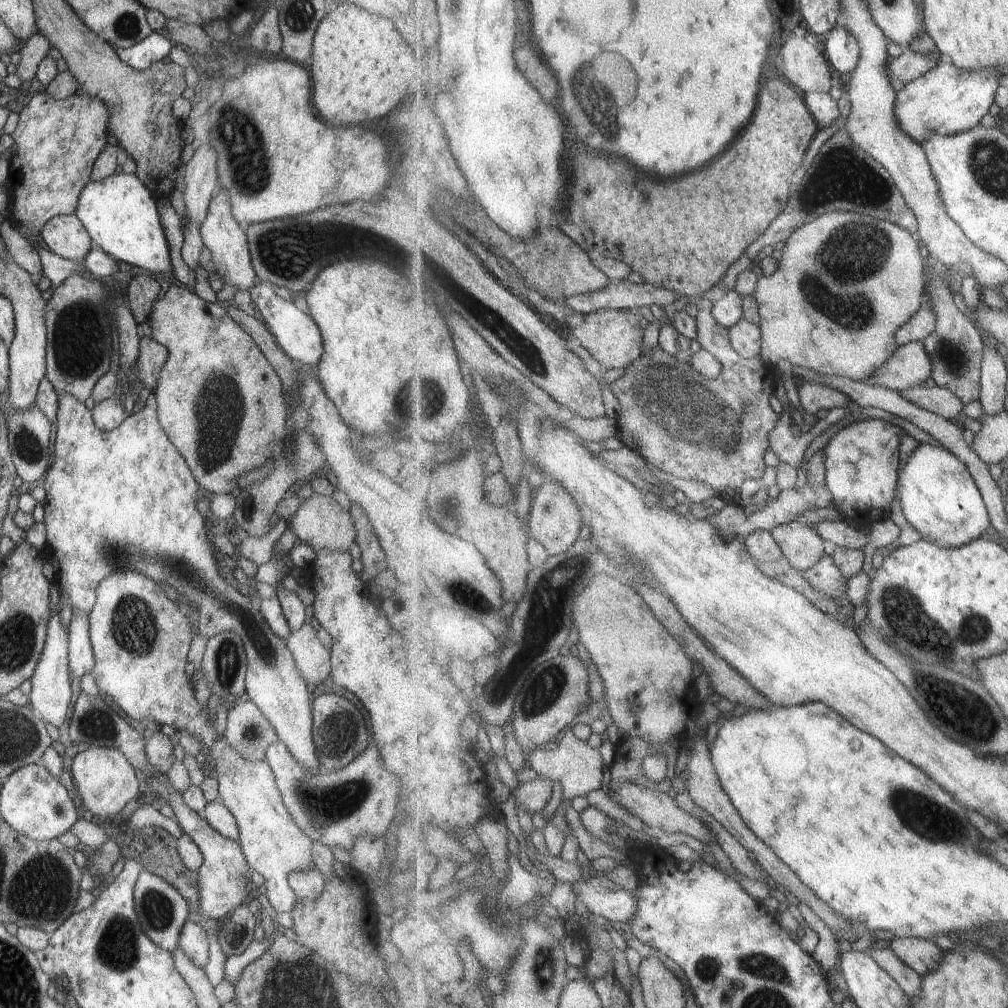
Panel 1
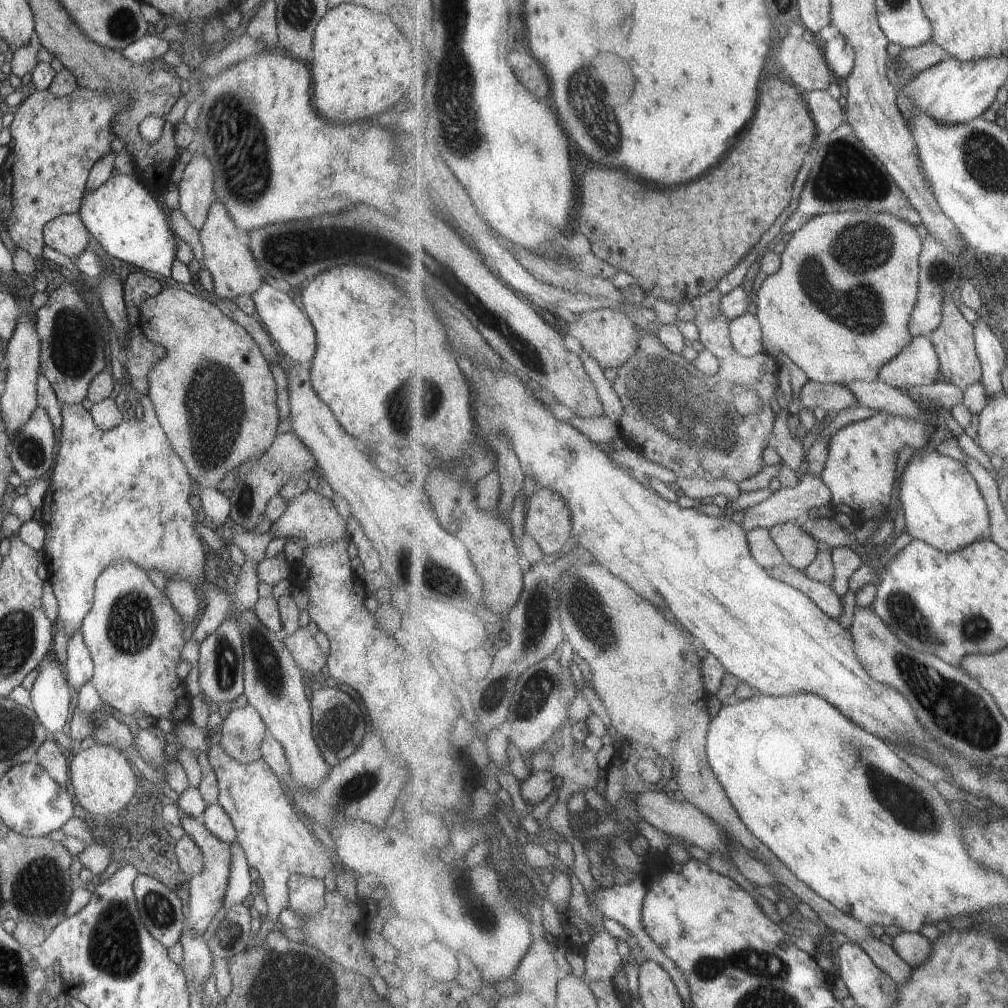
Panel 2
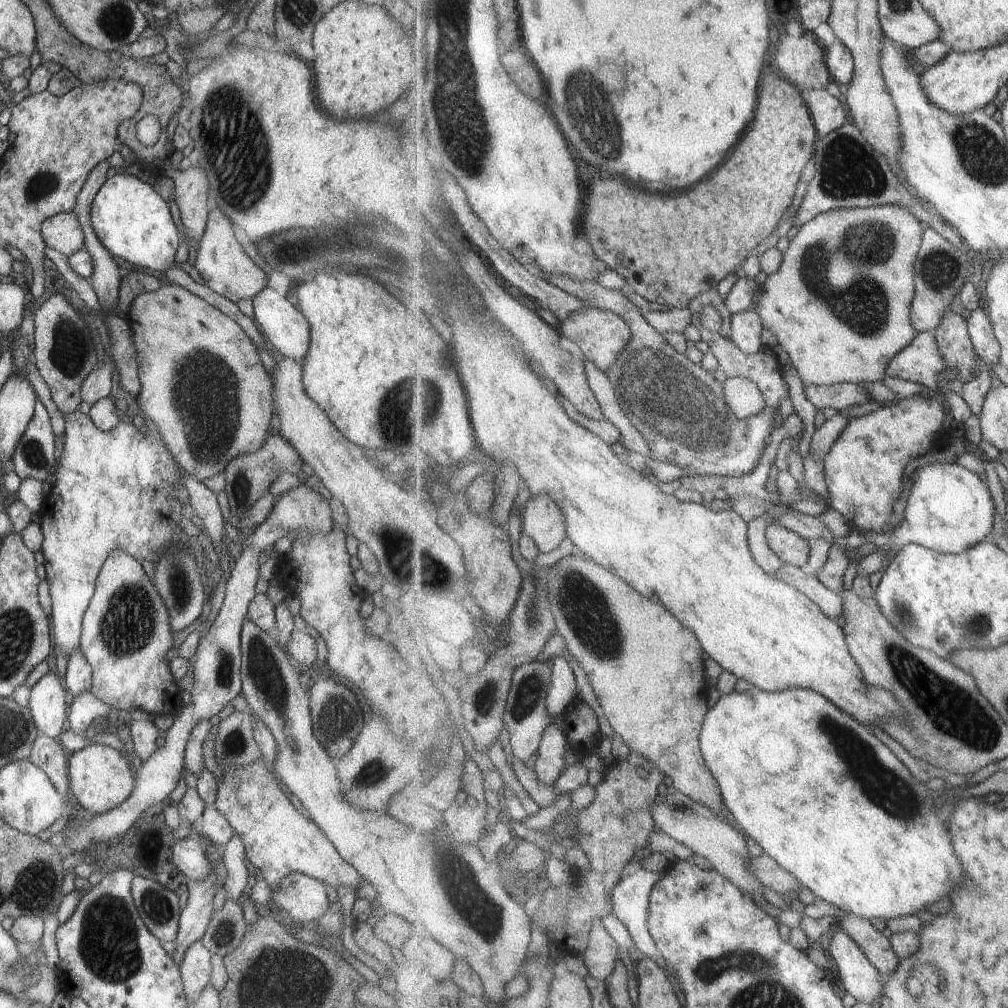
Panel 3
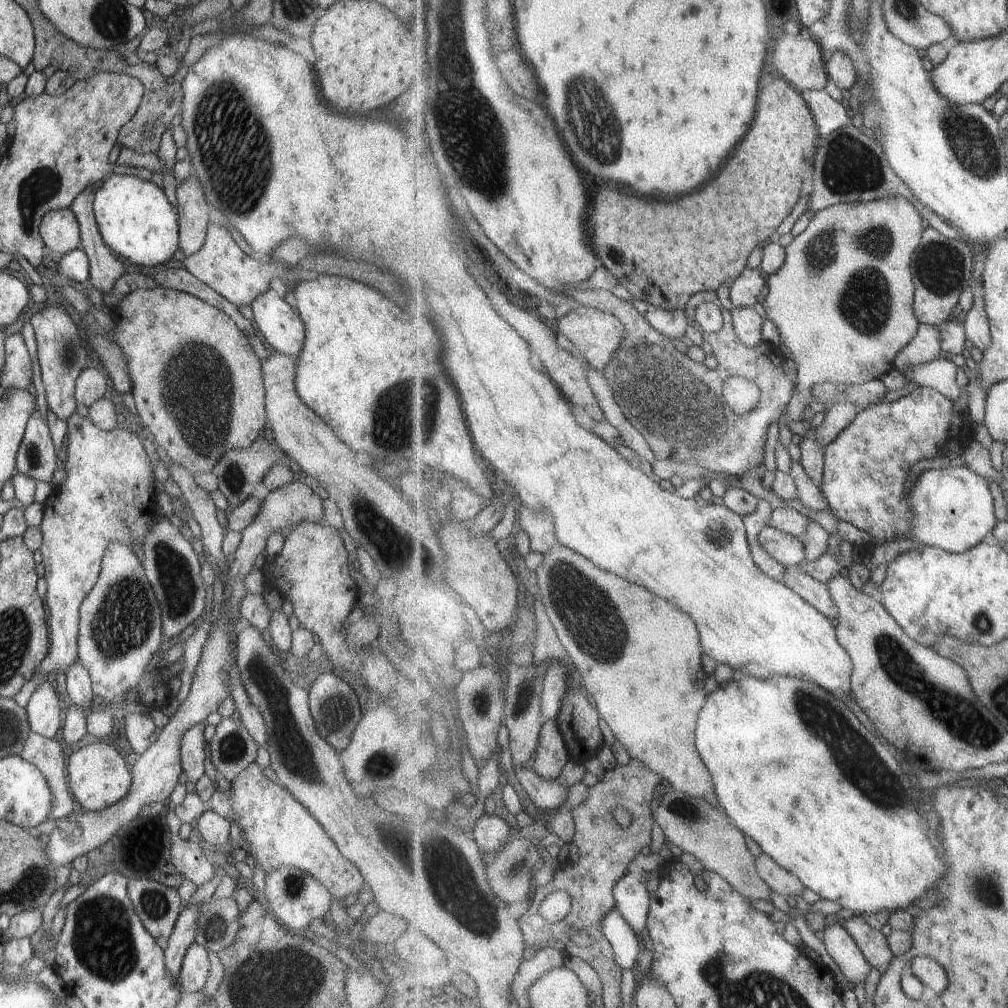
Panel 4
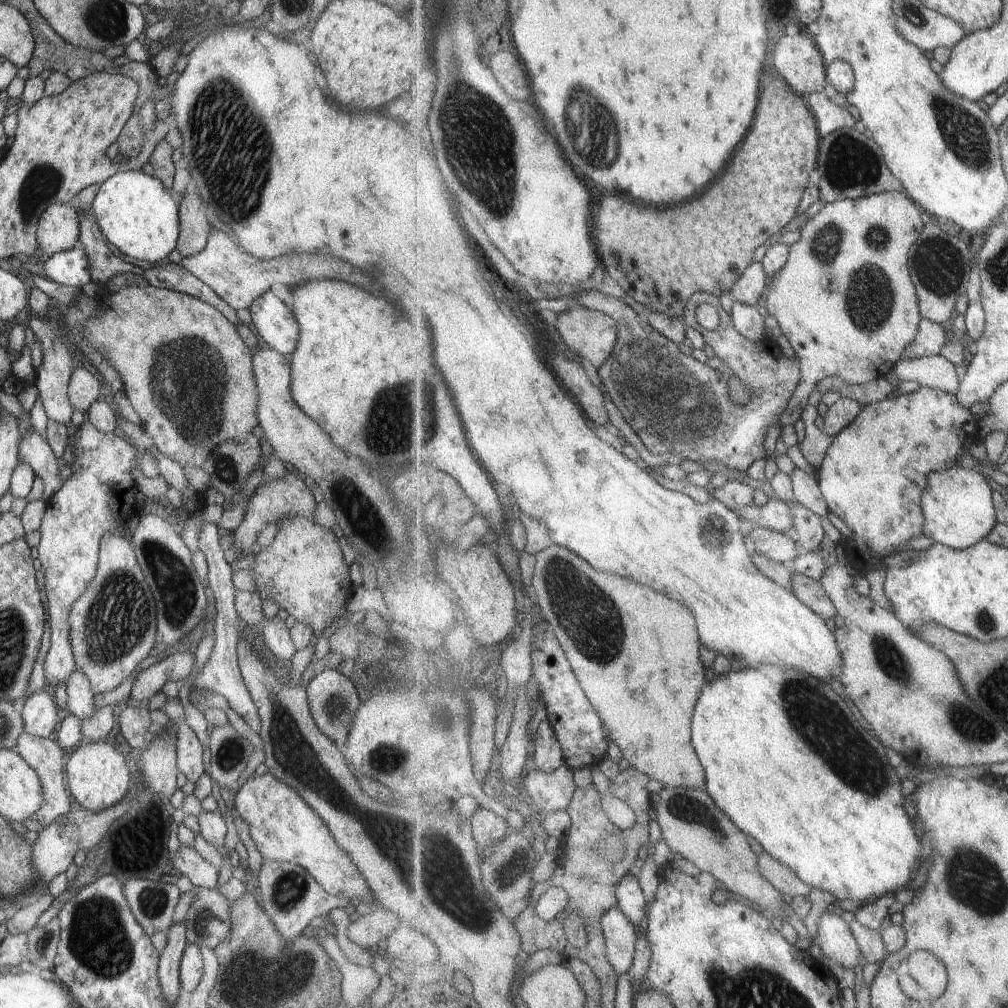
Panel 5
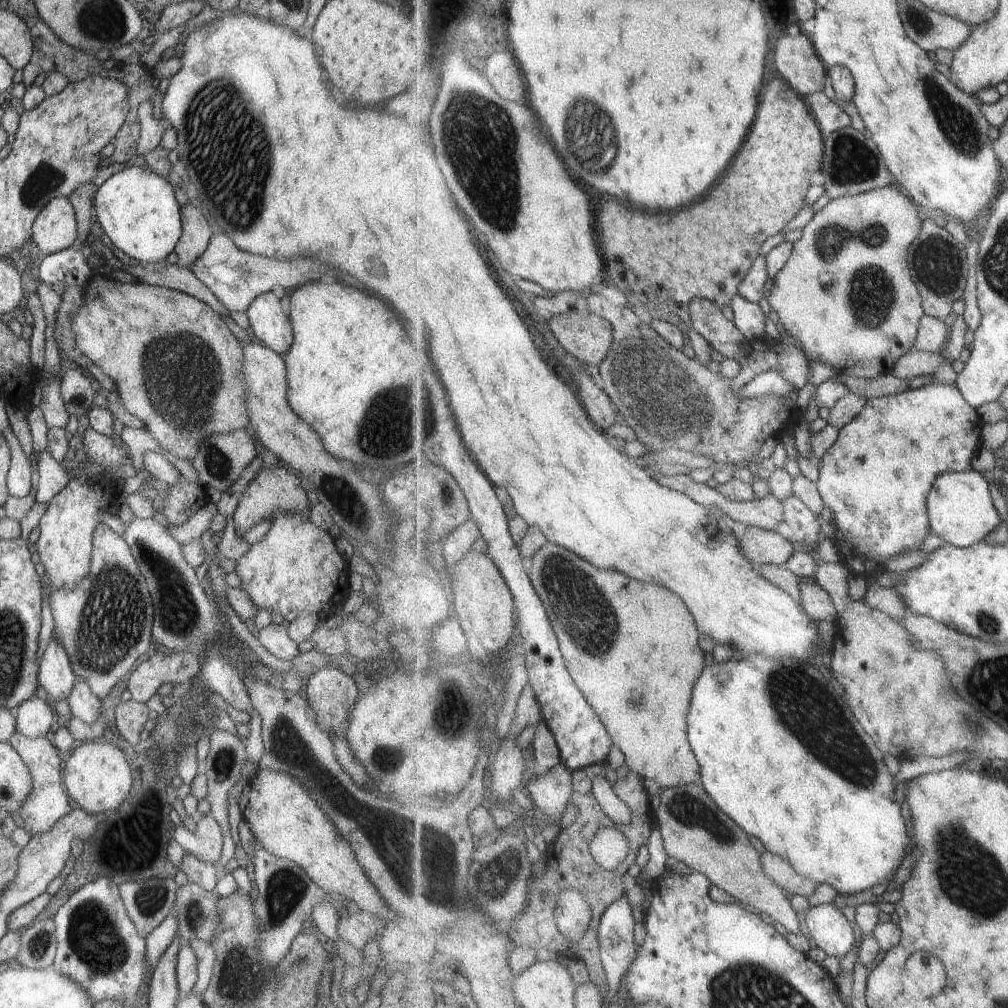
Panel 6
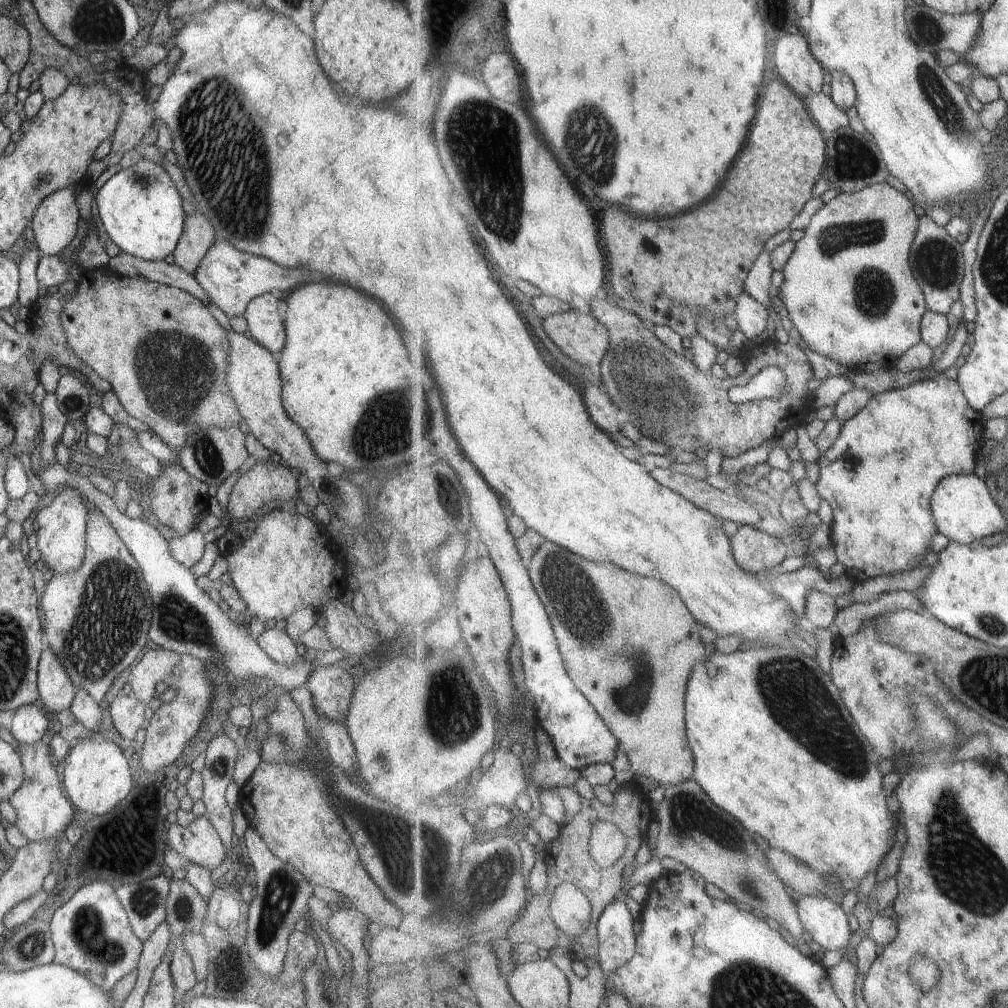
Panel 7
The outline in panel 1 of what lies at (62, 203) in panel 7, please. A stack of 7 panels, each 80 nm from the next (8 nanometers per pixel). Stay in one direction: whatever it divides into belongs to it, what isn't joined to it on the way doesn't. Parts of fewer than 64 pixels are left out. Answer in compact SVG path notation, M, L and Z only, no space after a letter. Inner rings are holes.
M75 214L53 216L43 224L39 238L51 253L73 262L83 261L85 254L94 248Z

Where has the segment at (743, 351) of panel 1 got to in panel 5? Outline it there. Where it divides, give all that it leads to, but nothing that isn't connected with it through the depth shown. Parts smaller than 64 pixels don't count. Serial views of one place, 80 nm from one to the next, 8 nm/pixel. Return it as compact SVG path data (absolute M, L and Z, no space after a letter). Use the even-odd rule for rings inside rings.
M733 301L733 319L735 328L746 338L753 342L766 340L765 314L762 306L743 304Z

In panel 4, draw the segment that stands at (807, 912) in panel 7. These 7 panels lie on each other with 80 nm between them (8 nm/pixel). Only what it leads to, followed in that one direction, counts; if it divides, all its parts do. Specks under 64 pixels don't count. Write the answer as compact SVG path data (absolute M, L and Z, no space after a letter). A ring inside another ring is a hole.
M830 925L823 934L822 942L844 978L853 987L863 984L869 978L872 966L849 931L845 926Z

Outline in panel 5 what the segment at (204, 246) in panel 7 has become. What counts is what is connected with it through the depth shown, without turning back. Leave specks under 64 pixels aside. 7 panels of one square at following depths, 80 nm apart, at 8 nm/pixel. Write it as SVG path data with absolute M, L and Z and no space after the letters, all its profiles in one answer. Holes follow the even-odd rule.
M195 190L194 192L184 192L176 197L178 203L178 239L176 247L174 248L183 257L197 254L203 246L205 246L210 225L207 221L209 210L204 200L201 200L200 194Z

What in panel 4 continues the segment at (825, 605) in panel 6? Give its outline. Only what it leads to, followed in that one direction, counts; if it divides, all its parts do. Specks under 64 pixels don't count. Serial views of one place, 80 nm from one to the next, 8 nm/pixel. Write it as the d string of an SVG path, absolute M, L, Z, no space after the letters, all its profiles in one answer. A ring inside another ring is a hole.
M787 568L782 582L810 602L828 619L837 619L840 615L829 587L803 568Z

